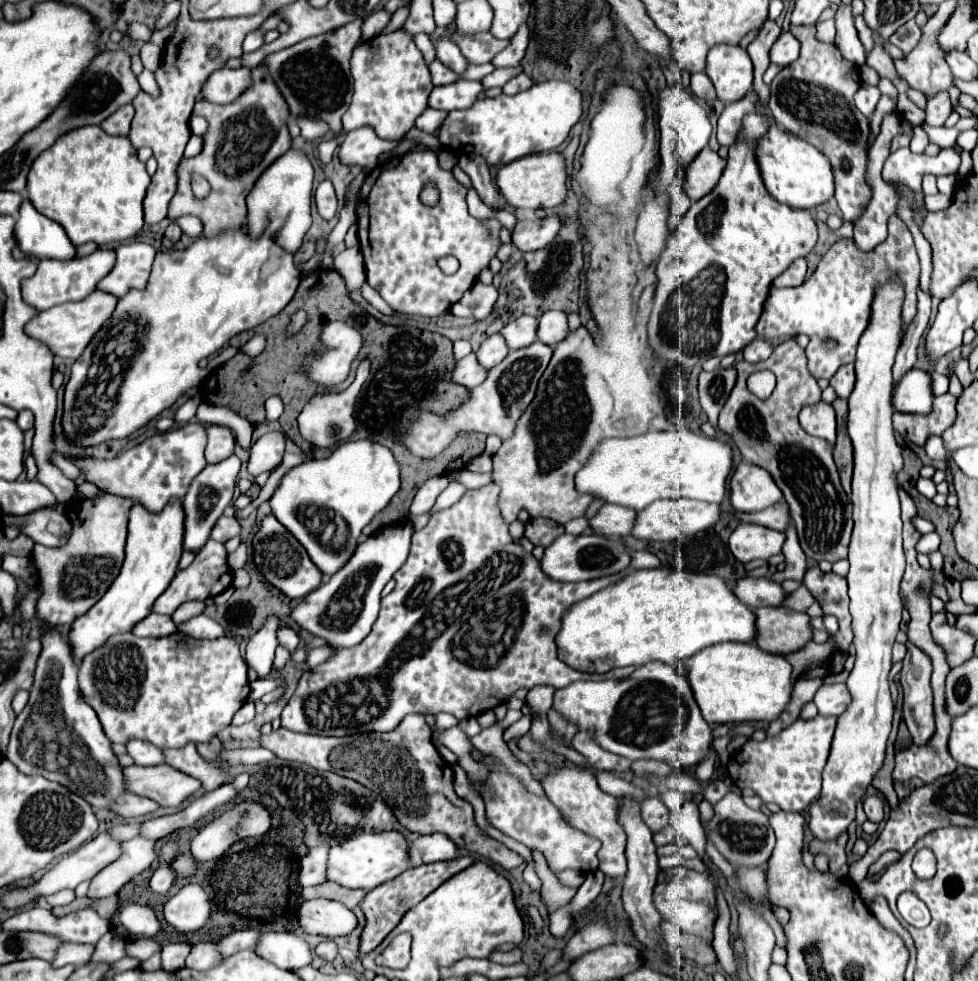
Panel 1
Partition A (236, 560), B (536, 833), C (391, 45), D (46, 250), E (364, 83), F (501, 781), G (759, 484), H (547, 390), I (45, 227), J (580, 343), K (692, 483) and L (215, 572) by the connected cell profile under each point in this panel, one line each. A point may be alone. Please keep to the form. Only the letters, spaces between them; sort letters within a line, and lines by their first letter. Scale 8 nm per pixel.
A
B F
C E
D I
G
H J
K
L

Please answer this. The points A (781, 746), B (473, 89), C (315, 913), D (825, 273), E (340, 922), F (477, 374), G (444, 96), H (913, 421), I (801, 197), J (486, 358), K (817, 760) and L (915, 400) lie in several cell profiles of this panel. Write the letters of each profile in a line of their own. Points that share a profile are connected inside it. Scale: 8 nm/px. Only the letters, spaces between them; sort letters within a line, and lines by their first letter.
A K
B G
C E
D
F
H
I
J
L

